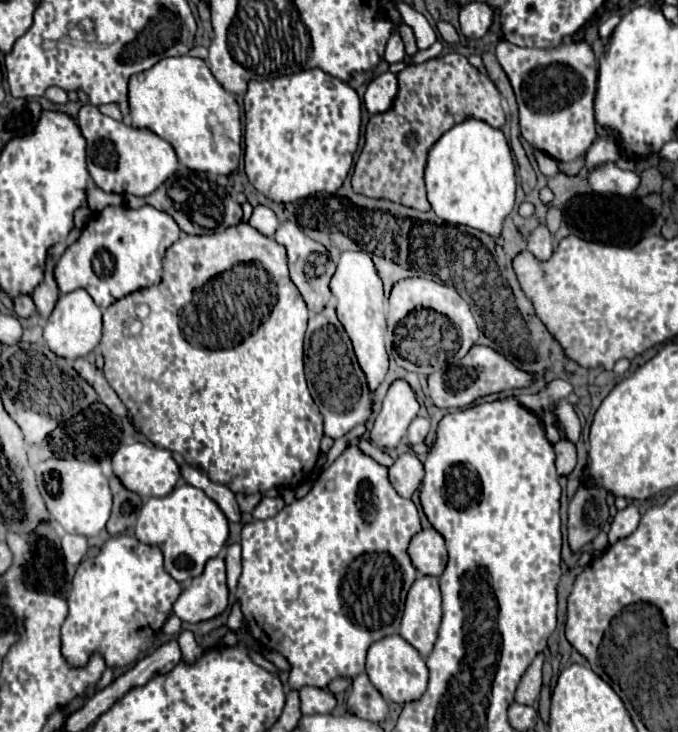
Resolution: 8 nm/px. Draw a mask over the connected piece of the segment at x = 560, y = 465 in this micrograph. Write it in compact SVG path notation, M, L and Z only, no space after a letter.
M562 438L554 444L554 450L556 450L556 470L558 470L558 474L560 476L570 474L576 466L576 446L568 438Z

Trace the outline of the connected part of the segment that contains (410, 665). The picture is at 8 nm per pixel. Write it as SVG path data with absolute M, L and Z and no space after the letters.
M400 634L384 636L382 640L378 640L376 644L372 644L368 648L366 674L368 674L370 682L380 690L380 694L386 700L398 702L398 704L418 700L426 692L426 684L428 684L428 668L426 668L424 658Z

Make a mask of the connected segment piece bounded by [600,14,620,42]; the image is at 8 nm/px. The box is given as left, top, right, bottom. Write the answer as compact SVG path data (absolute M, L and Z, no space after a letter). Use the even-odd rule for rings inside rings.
M612 14L610 18L606 18L602 24L600 24L600 38L606 42L608 40L608 36L612 34L612 28L616 26L620 22L620 16L616 16L616 14Z

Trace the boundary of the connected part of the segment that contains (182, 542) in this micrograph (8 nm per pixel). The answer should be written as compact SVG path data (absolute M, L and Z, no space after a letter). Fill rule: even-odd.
M182 484L176 486L170 494L160 496L160 498L148 498L140 510L140 516L136 520L136 528L134 528L134 536L150 546L158 546L164 554L164 570L178 582L188 582L190 578L196 578L202 574L204 564L218 556L222 546L226 544L228 538L228 520L224 516L224 512L218 508L218 504L214 500L210 500L200 488L194 488L190 484Z

